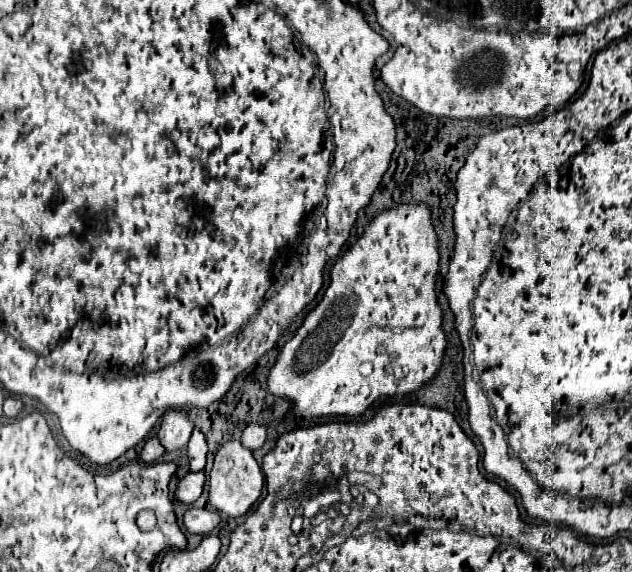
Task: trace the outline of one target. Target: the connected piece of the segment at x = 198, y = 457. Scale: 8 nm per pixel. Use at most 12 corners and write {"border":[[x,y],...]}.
{"border":[[193,430],[189,448],[191,472],[203,470],[207,444],[201,430]]}

